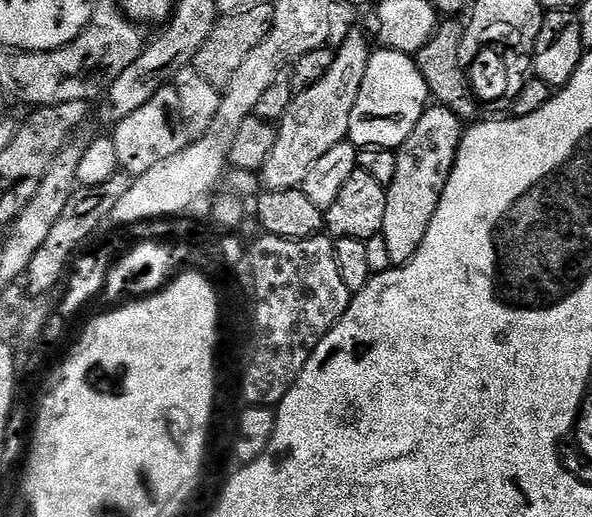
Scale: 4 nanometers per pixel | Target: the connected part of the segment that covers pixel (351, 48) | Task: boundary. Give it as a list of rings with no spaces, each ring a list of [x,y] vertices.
[[[352,32],[340,48],[335,49],[336,57],[326,70],[326,78],[314,82],[304,92],[293,95],[292,105],[278,122],[274,148],[266,158],[264,167],[259,169],[263,187],[270,192],[300,188],[310,166],[334,150],[334,146],[348,140],[350,114],[354,114],[354,102],[358,102],[358,90],[362,90],[362,78],[366,78],[366,66],[370,62],[374,48],[360,32]]]

